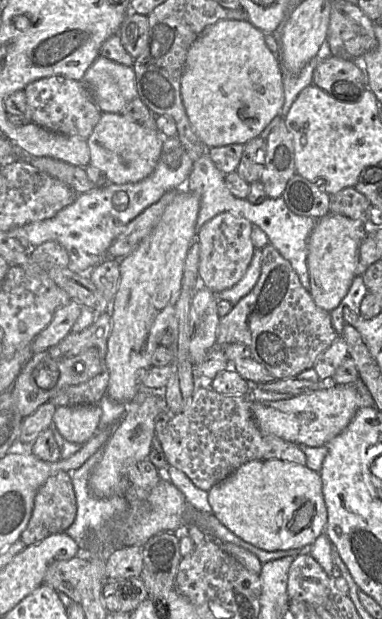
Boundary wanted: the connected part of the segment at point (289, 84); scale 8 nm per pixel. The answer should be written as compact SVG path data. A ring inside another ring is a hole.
M327 43L322 46L322 49L317 56L312 58L304 68L297 74L291 74L282 66L283 88L284 88L284 104L280 111L282 118L287 115L292 103L302 89L312 84L313 71L319 61L330 55Z

